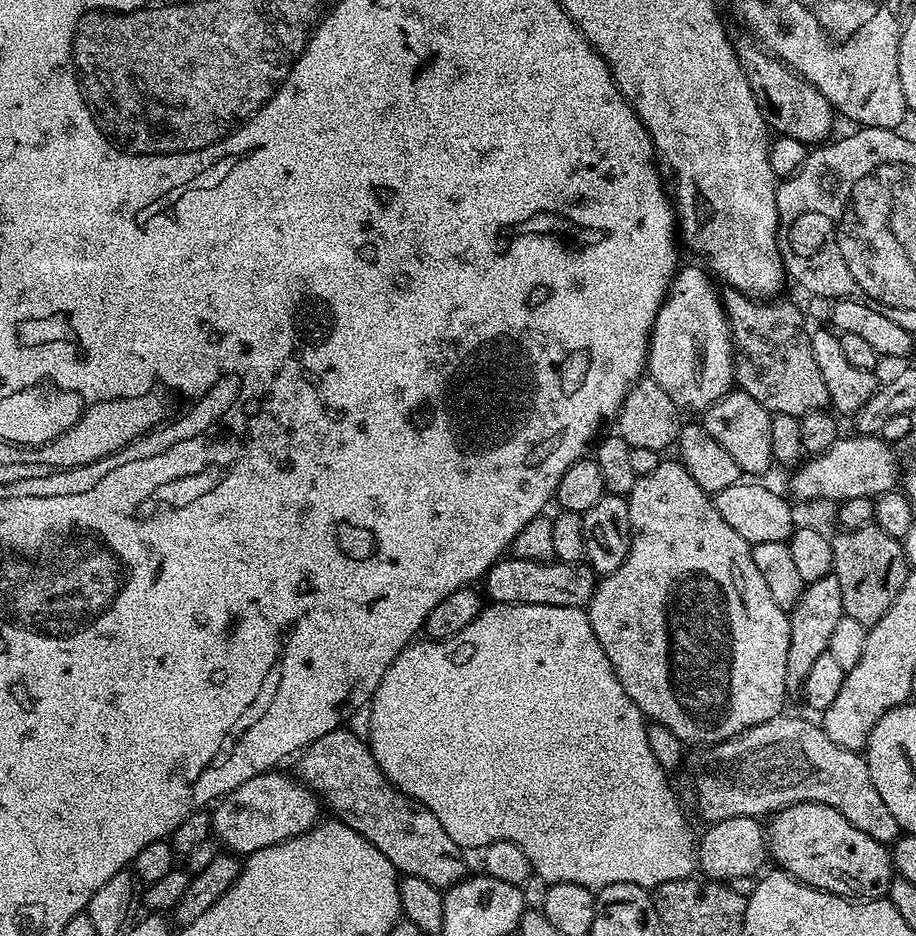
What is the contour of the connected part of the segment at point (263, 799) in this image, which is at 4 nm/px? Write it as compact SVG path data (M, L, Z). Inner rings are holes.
M280 770L263 772L220 797L210 812L212 831L215 839L229 853L251 854L266 846L274 846L283 840L302 836L316 827L321 819L321 801L311 788L300 783L299 779L289 776L283 776Z

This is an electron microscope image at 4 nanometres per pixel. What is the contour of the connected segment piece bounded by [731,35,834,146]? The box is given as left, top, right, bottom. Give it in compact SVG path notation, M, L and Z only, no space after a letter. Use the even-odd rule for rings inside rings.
M747 35L744 36L731 37L732 49L740 59L742 70L750 82L750 90L754 90L754 98L758 102L762 118L768 121L769 129L773 133L789 136L809 146L823 145L833 135L831 132L834 109L831 102L813 84L793 72L767 48L753 42Z

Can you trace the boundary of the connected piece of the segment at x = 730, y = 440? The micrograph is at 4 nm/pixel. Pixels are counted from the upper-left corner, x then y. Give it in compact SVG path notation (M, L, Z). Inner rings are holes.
M733 390L727 396L710 405L703 413L702 426L708 432L734 462L738 462L741 473L750 475L752 478L760 478L768 467L773 467L772 447L770 446L770 434L772 433L773 413L762 407L750 394L739 390Z

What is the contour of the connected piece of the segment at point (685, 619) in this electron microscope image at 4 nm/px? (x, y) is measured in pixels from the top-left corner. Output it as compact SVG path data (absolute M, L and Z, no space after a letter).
M661 459L658 470L654 470L654 474L649 476L639 477L626 499L632 527L632 542L628 546L628 556L619 570L611 572L597 583L596 593L586 609L594 634L606 658L610 658L610 666L615 670L618 682L622 682L626 694L639 706L649 721L666 726L666 730L674 730L676 737L688 746L721 744L735 736L741 736L746 730L770 718L781 715L785 711L784 695L789 695L790 692L786 686L786 650L790 650L789 613L780 608L778 602L774 602L774 597L770 595L758 566L754 566L749 544L730 526L726 526L726 518L718 514L713 497L704 492L698 482L694 482L694 478L679 459Z

